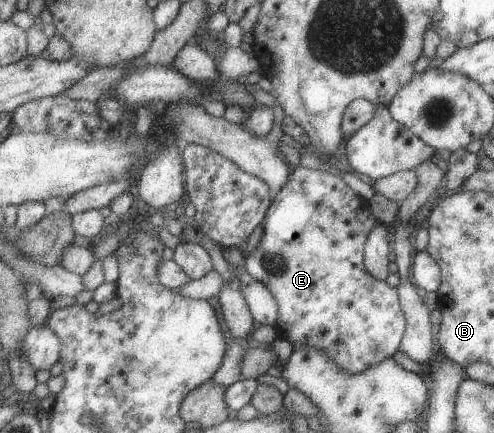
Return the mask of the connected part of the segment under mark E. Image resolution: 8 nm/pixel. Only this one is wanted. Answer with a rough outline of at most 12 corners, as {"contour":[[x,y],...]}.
{"contour":[[298,166],[245,269],[276,337],[358,374],[398,351],[396,288],[341,178]]}

